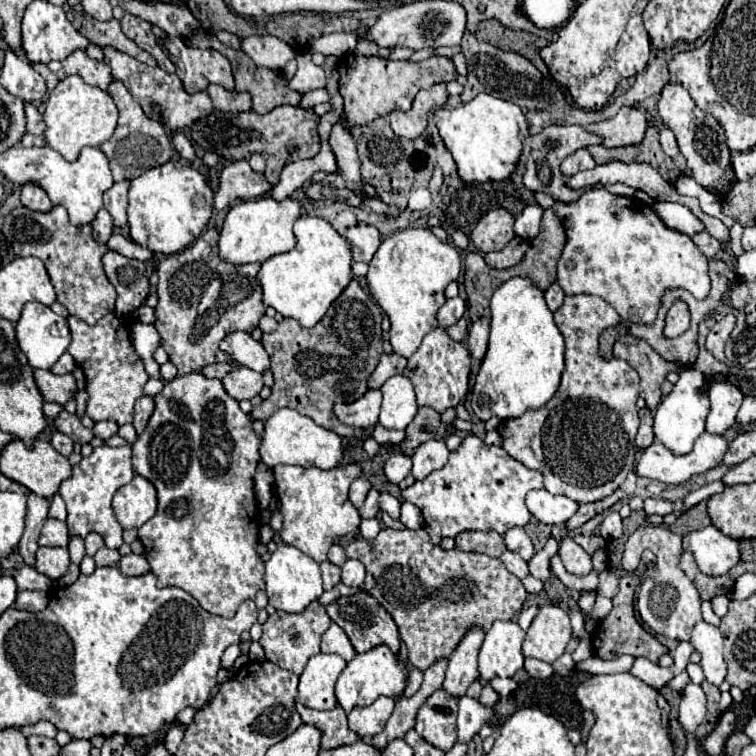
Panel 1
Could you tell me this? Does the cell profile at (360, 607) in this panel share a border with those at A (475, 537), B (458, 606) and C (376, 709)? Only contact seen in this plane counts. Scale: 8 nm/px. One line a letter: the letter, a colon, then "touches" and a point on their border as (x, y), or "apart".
A: apart
B: touches (386, 610)
C: apart

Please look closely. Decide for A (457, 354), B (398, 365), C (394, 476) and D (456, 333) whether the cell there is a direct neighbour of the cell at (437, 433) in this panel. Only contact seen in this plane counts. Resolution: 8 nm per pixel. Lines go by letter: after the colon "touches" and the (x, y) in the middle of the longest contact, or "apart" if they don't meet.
A: touches (431, 407)
B: apart
C: touches (402, 452)
D: apart

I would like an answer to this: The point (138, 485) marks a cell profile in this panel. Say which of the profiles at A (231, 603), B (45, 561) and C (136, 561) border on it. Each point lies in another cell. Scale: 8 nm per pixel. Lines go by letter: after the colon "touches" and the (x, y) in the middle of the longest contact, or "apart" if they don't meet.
A: touches (156, 498)
B: apart
C: apart

